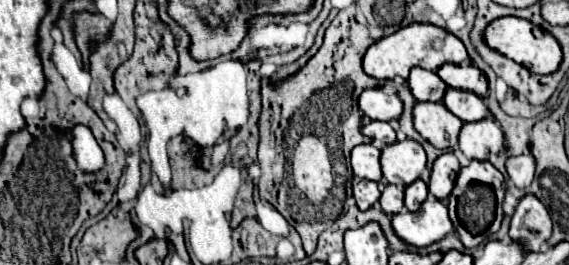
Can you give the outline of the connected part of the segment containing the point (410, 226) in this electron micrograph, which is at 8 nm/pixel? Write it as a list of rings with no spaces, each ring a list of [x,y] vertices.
[[[428,195],[416,213],[398,213],[390,221],[396,237],[418,249],[444,239],[452,231],[446,205],[434,195]]]

